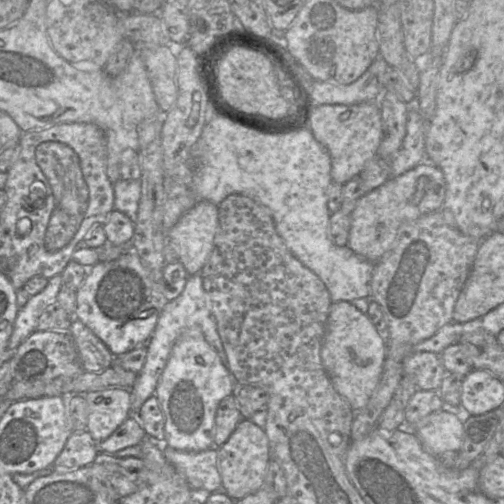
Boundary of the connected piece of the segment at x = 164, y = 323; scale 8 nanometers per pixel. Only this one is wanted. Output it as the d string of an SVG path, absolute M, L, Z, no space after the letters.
M201 274L189 275L181 294L163 305L161 315L156 328L146 343L147 357L143 368L137 374L137 378L130 388L132 397L132 414L136 414L142 404L154 395L160 376L167 364L171 350L176 341L182 336L191 338L204 338L216 351L225 367L229 369L227 356L217 331L217 323L211 311L208 295L203 288Z

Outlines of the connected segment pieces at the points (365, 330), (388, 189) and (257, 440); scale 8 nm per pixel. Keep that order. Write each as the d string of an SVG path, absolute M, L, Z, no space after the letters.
M349 301L332 302L320 350L322 365L335 390L358 412L373 395L382 373L386 357L384 334Z
M429 160L402 175L391 177L381 186L364 193L350 214L347 246L359 256L376 263L391 249L402 224L443 208L446 182L442 170Z
M242 418L228 440L217 449L217 465L222 480L222 490L233 500L240 500L261 489L270 461L269 440L264 431L250 419Z

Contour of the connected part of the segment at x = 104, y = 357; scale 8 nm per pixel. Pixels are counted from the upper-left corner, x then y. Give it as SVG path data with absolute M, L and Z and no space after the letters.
M73 318L69 332L85 371L98 373L111 367L115 356L103 341L79 319Z

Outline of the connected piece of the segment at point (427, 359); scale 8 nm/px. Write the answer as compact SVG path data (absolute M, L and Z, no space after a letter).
M413 352L403 360L403 374L408 375L418 390L439 390L446 373L440 355L434 352Z

